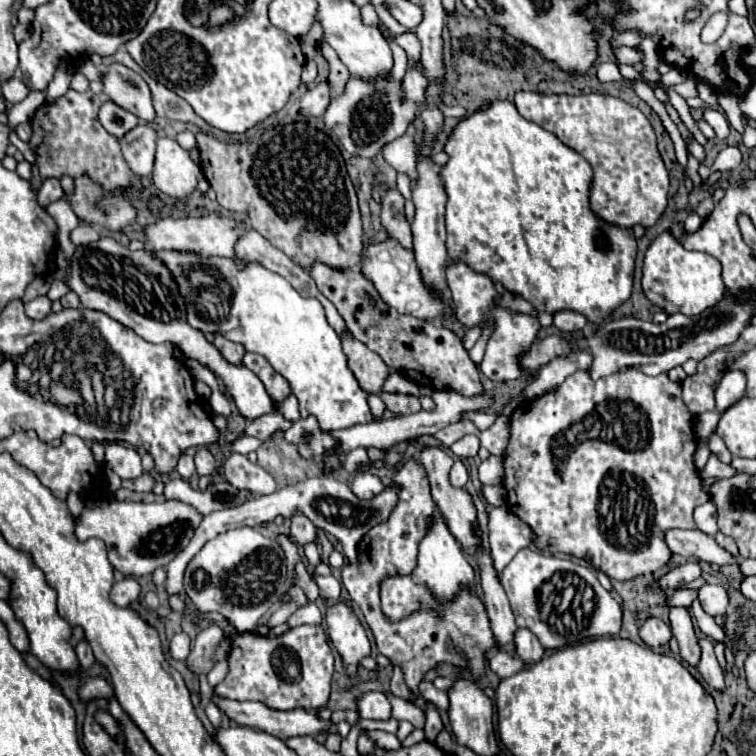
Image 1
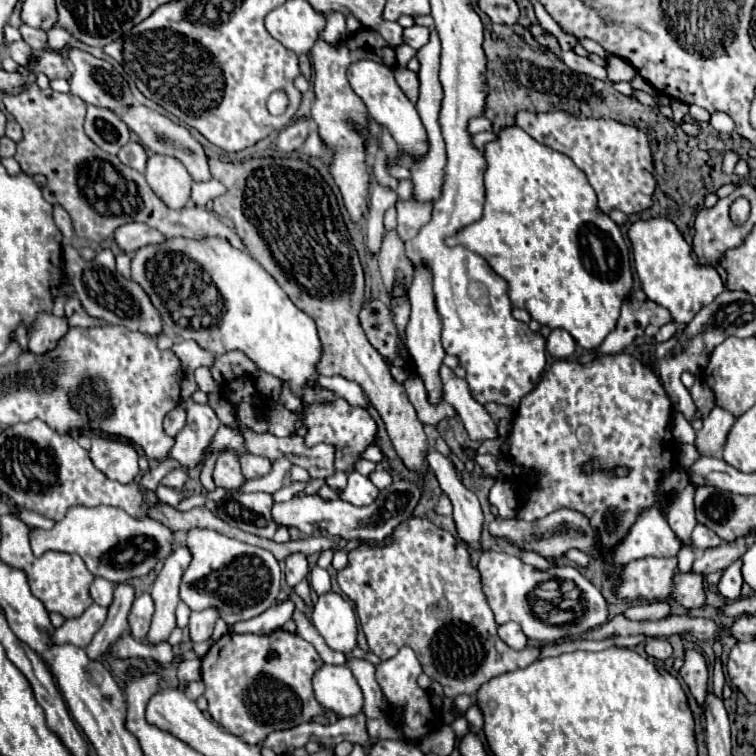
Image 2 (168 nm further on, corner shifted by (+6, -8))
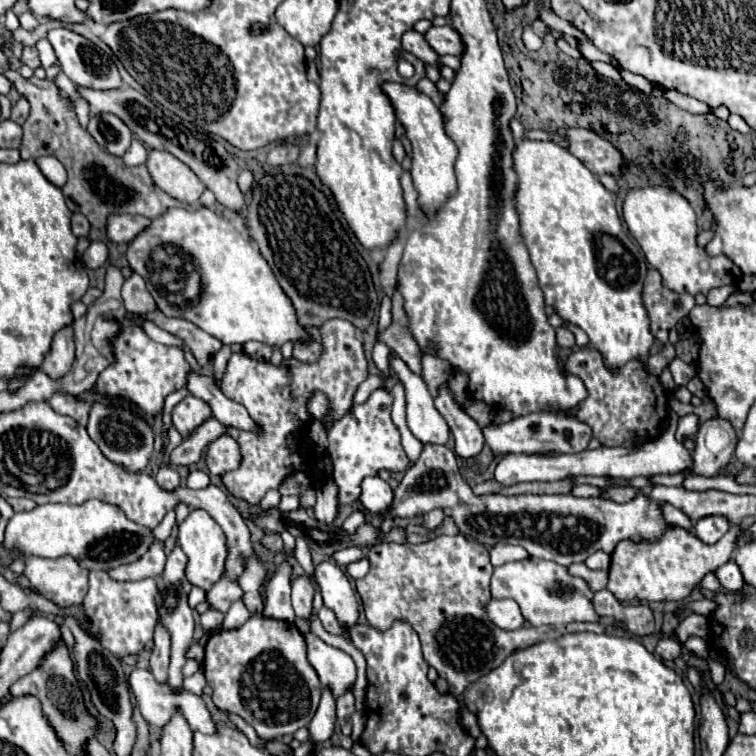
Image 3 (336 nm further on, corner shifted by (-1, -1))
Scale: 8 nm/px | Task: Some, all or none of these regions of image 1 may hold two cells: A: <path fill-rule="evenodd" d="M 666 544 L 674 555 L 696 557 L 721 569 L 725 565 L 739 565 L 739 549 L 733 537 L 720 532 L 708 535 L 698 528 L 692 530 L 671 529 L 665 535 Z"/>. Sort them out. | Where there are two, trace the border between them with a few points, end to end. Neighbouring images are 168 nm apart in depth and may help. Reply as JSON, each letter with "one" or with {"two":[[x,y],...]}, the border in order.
{"A":{"two":[[713,536],[721,546],[737,555]]}}

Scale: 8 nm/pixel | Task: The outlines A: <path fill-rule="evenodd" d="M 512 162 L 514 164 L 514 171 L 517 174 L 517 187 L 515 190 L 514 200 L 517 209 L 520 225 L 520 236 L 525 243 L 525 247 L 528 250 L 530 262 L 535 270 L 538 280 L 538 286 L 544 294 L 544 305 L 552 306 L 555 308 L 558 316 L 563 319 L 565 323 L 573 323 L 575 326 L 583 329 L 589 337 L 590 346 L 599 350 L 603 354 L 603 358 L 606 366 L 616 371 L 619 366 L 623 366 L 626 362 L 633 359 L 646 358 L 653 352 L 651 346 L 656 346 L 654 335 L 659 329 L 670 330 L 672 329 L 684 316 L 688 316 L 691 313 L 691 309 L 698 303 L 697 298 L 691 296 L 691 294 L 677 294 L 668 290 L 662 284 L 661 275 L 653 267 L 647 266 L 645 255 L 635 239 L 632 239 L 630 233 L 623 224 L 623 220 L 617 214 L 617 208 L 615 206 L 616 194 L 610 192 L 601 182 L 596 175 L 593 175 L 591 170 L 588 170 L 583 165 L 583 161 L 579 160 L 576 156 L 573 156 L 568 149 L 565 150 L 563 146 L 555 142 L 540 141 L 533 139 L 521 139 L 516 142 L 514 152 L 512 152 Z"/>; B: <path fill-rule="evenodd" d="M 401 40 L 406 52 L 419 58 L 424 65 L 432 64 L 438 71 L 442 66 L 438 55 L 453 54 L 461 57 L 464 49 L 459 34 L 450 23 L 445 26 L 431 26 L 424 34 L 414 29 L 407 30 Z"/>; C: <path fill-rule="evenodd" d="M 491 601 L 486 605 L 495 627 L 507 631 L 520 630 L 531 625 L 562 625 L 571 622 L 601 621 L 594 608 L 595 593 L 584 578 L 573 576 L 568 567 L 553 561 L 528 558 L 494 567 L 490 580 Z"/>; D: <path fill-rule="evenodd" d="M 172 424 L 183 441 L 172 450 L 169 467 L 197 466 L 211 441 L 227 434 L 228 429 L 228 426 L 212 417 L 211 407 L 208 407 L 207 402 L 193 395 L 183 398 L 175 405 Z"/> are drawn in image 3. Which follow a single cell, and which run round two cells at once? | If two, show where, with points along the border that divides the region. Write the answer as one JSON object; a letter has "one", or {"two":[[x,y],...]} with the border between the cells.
{"A":{"two":[[649,267],[642,282],[641,301],[649,321],[648,327],[654,334]]},"B":{"two":[[424,34],[424,39],[437,55]]},"C":{"two":[[492,599],[512,599],[518,605],[519,611],[527,623]]},"D":{"two":[[211,417],[197,427],[183,439]]}}

